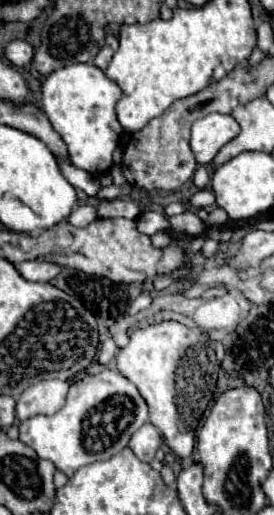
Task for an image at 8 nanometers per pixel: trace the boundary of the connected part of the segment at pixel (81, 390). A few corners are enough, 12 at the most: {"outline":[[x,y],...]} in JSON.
{"outline":[[117,371],[69,387],[55,415],[19,423],[73,477],[121,453],[147,403]]}

